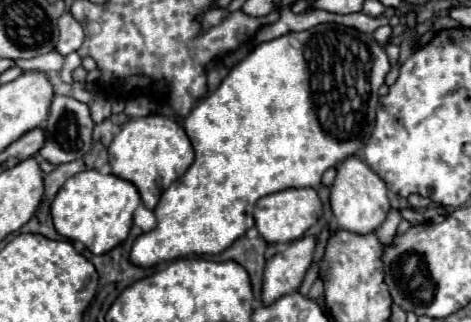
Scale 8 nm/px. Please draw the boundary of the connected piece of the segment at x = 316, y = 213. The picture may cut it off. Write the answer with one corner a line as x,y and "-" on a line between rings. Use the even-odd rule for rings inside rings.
287,188
269,196
263,196
255,204
255,228
271,244
283,244
299,240
323,214
321,200
313,188

